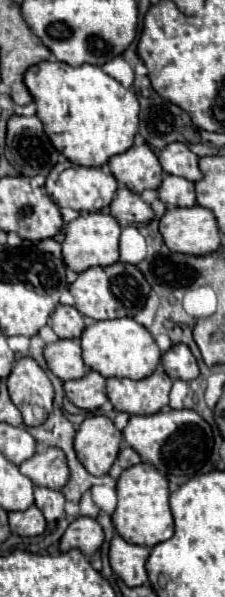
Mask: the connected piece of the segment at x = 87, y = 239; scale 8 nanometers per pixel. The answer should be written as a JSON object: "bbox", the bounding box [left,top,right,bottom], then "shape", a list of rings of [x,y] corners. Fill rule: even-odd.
{"bbox":[62,212,120,272],"shape":[[[86,212],[80,214],[66,226],[64,242],[62,242],[62,256],[68,268],[74,272],[84,272],[90,266],[110,266],[118,262],[118,240],[120,240],[120,224],[110,214],[102,212]]]}

